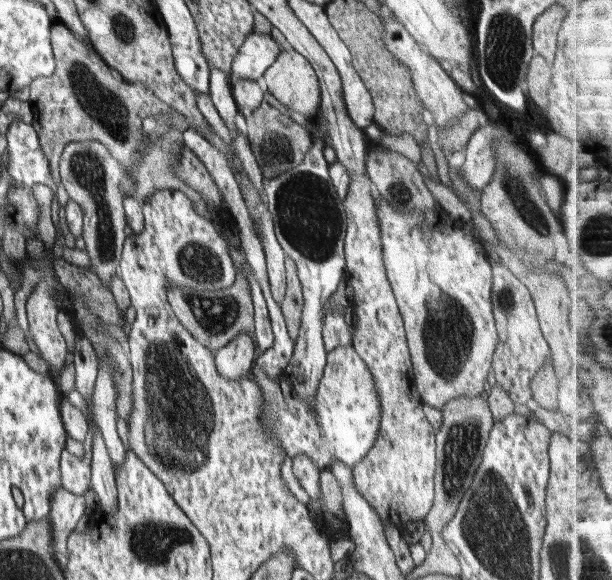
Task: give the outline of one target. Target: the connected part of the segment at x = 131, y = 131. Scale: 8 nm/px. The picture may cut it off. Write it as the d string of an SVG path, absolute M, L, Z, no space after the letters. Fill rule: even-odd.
M55 21L51 27L51 43L52 51L54 51L54 59L56 59L56 70L54 74L46 77L34 78L29 85L30 95L28 101L31 102L32 113L34 117L32 120L32 127L38 135L40 147L44 149L44 155L50 163L50 171L52 171L52 179L56 185L60 185L61 175L59 173L58 165L62 152L68 143L78 142L81 140L96 140L104 143L110 151L110 155L114 159L118 159L122 167L123 173L128 173L132 169L132 178L134 179L133 195L140 202L150 200L157 192L163 190L179 190L192 199L196 213L211 219L211 214L207 209L207 205L202 196L184 182L180 176L176 176L174 165L182 153L182 147L185 145L183 134L189 131L190 124L188 119L176 110L172 109L167 103L164 103L152 90L148 89L142 82L126 82L121 77L118 77L114 70L98 55L98 52L92 47L88 46L84 40L75 36L68 27L64 24ZM156 117L164 117L168 121L168 132L162 132L156 143L148 147L146 146L146 134L142 132L142 123L145 119Z

